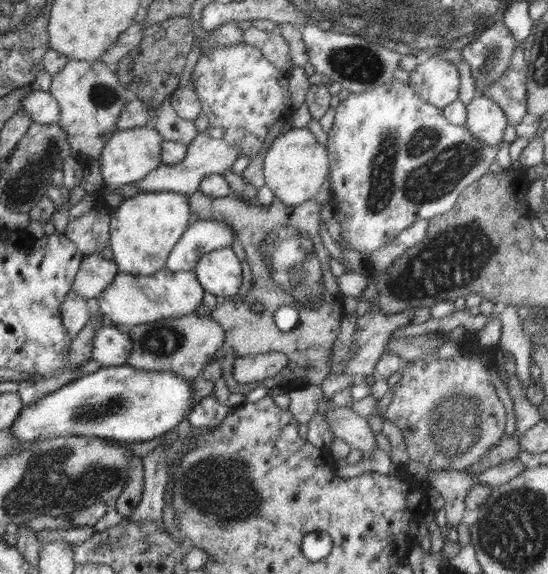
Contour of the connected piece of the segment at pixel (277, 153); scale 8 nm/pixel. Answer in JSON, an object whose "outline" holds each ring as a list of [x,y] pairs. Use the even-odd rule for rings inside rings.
{"outline":[[[292,128],[284,134],[280,134],[268,147],[264,159],[265,184],[273,191],[276,198],[287,206],[296,206],[308,200],[314,200],[320,193],[324,181],[329,174],[329,155],[324,144],[316,140],[316,136],[308,128]]]}

